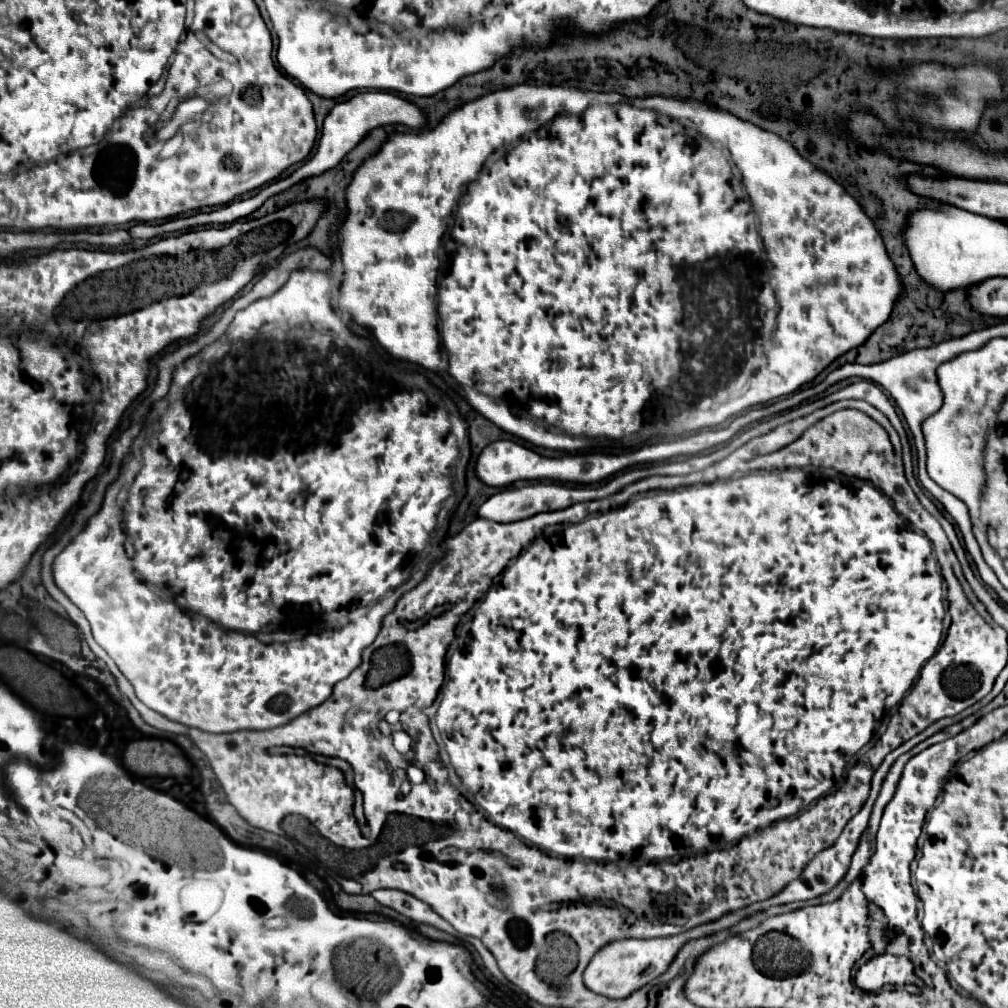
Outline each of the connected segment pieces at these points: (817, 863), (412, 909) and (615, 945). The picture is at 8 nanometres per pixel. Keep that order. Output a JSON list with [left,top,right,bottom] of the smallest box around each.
[[750,738,918,912],[372,890,446,932],[582,930,700,998]]

